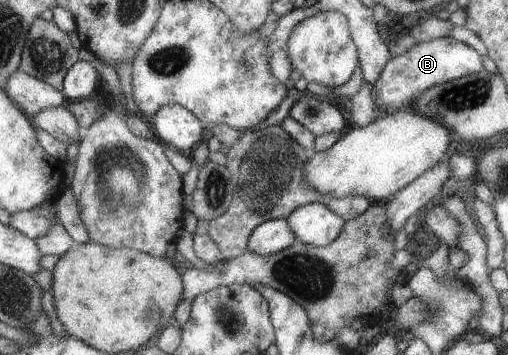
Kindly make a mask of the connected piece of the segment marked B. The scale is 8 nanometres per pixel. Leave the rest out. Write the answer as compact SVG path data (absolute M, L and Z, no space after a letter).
M448 37L418 42L406 53L393 56L386 63L378 81L374 84L378 94L375 106L382 105L385 111L400 110L402 106L413 105L419 95L432 86L463 78L468 74L477 74L482 70L484 66L482 66L480 52L460 40Z

